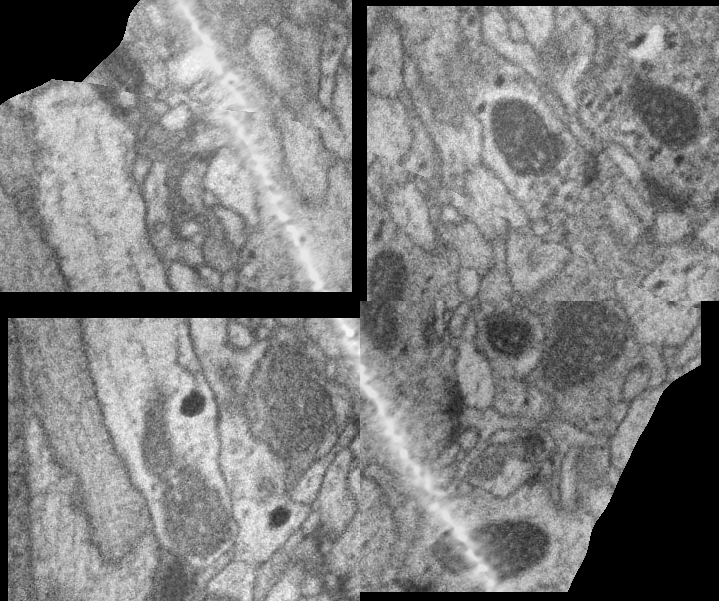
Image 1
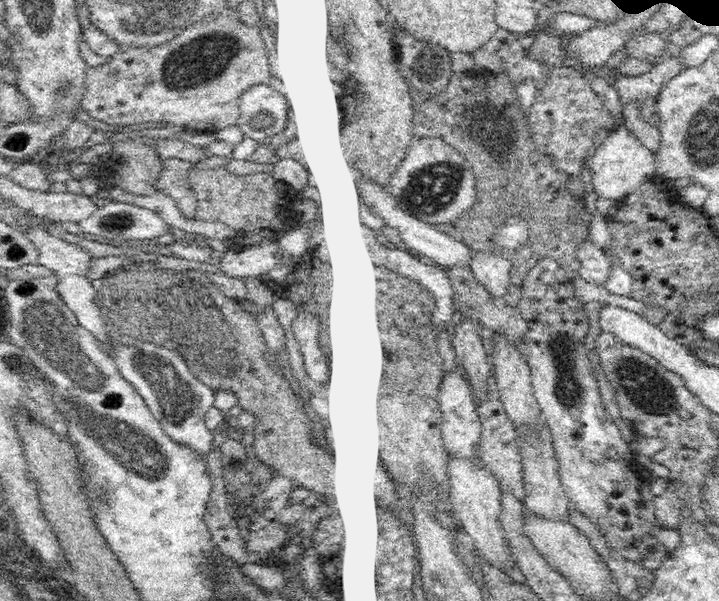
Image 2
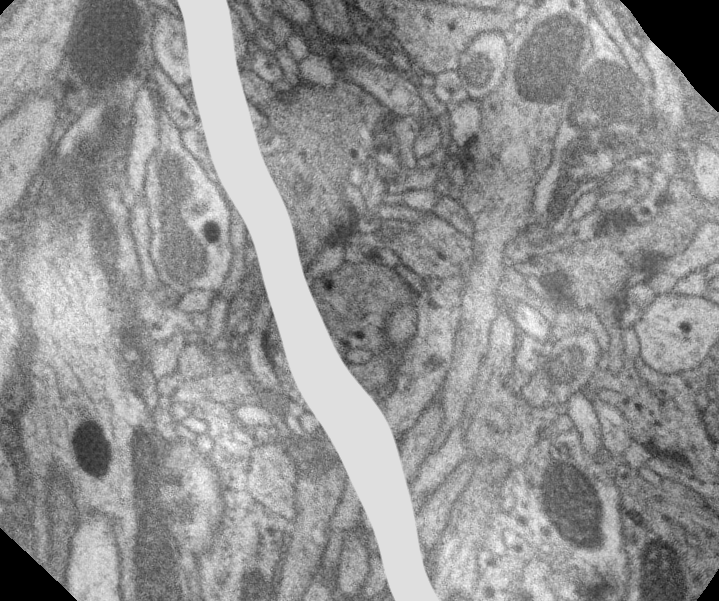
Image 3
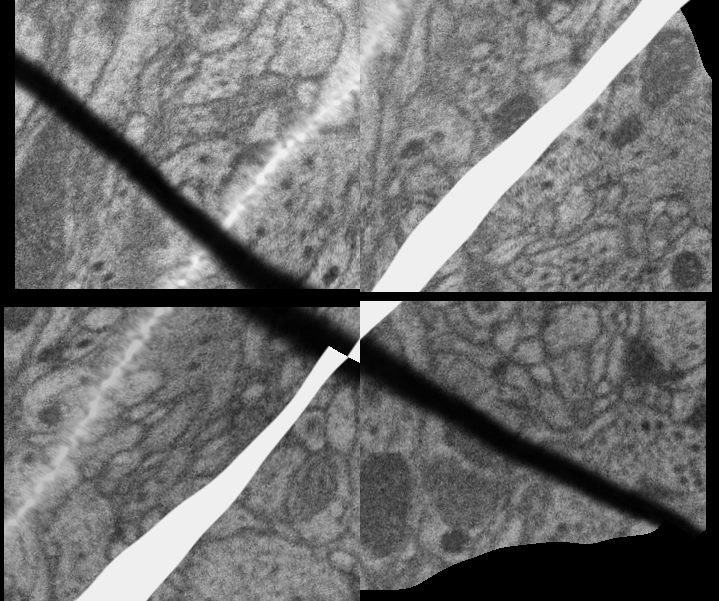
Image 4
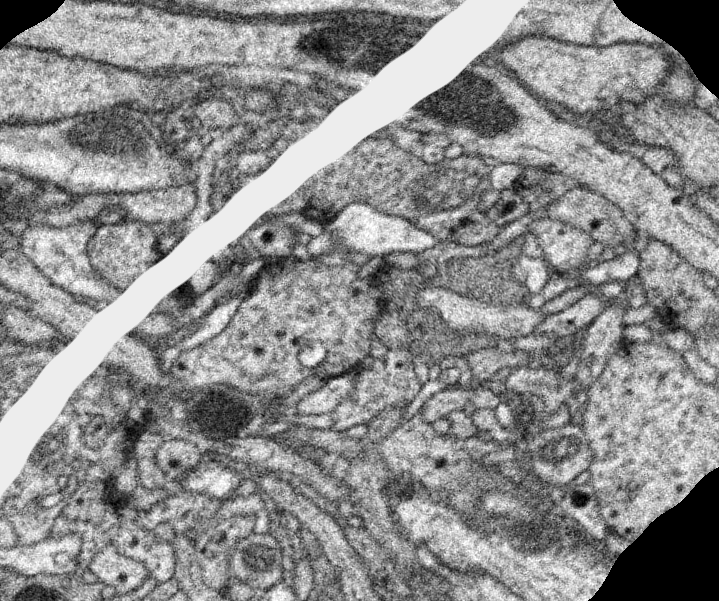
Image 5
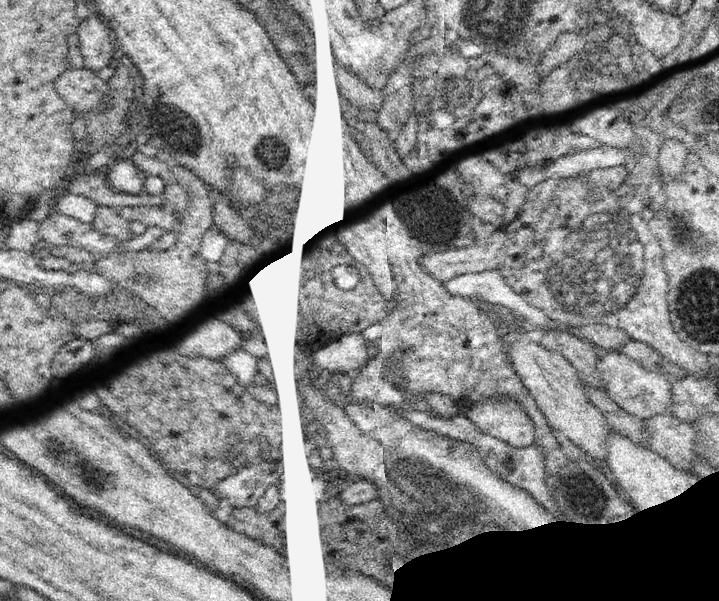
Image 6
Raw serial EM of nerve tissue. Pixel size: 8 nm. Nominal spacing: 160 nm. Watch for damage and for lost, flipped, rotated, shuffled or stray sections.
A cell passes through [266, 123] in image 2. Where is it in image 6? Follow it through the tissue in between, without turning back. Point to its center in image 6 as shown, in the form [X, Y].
[84, 90]

